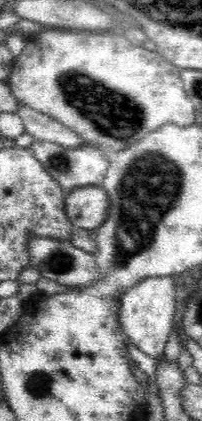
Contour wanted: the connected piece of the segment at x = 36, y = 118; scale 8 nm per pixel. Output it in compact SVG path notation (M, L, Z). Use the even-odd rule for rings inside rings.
M19 102L18 115L23 121L26 133L33 136L34 140L45 141L49 143L58 143L69 149L77 149L79 145L88 145L77 133L69 130L69 127L58 123L53 118L35 111Z

